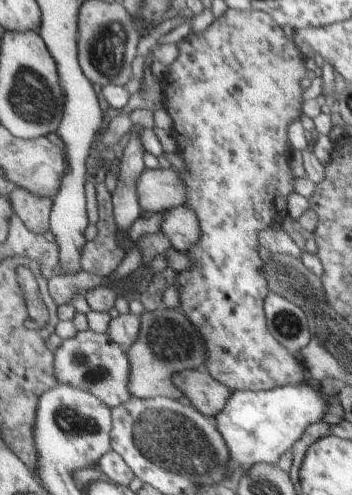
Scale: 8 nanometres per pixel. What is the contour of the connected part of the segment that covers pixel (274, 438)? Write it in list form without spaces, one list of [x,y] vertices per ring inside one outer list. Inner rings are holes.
[[[305,381],[293,386],[281,386],[271,390],[232,390],[223,408],[212,417],[227,448],[228,459],[225,463],[225,473],[230,475],[236,469],[242,469],[244,473],[255,464],[276,464],[278,457],[292,447],[294,441],[299,439],[309,423],[322,419],[324,410],[327,410],[327,400],[321,387],[316,391],[309,387]]]

